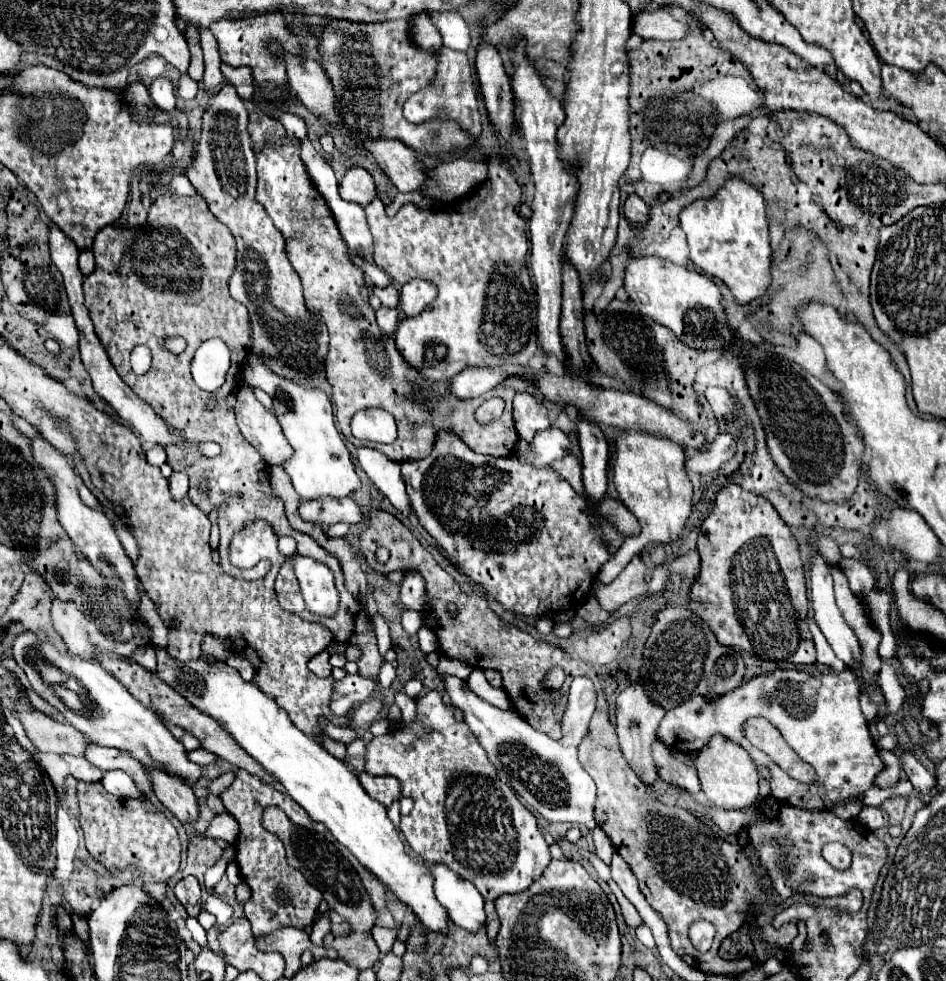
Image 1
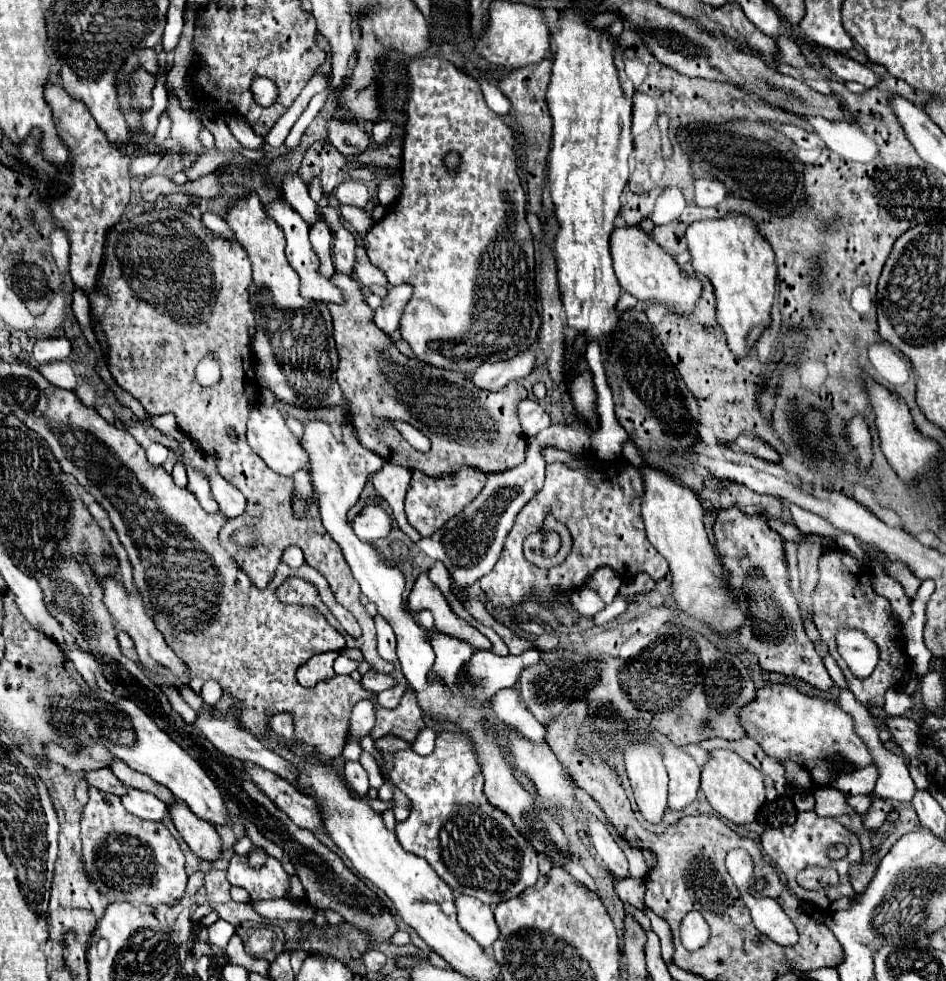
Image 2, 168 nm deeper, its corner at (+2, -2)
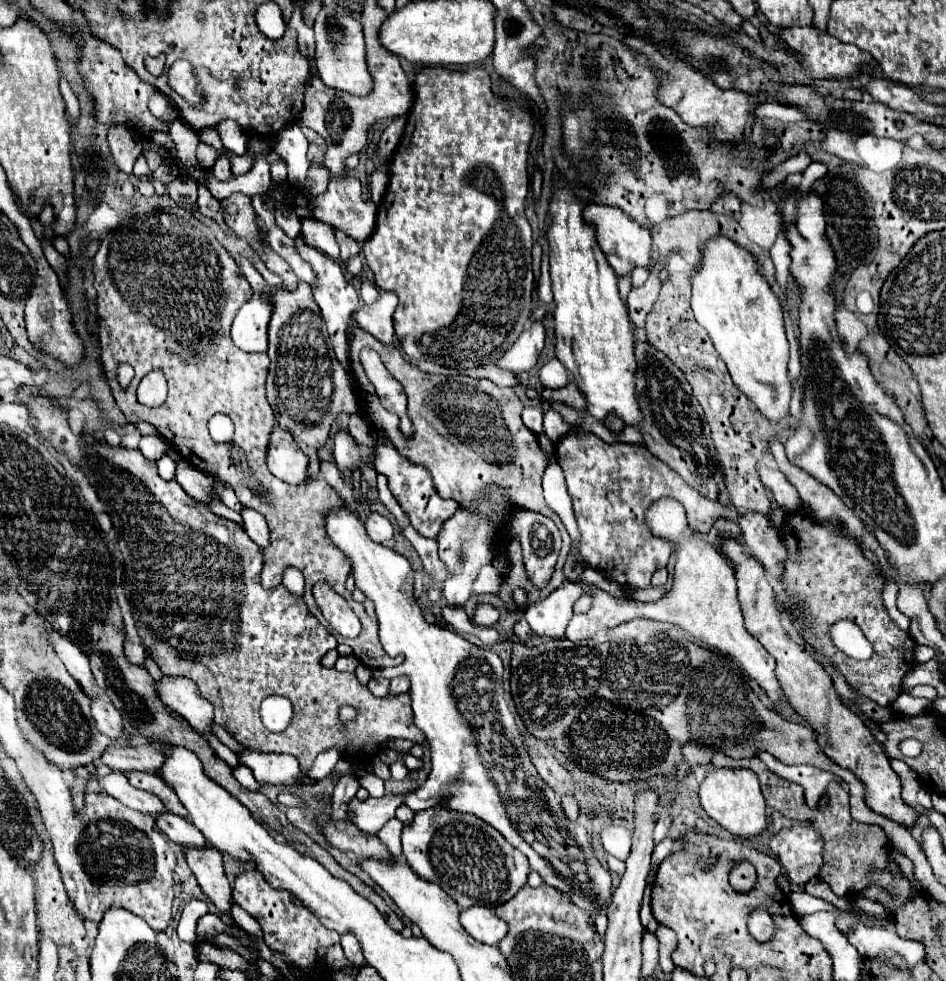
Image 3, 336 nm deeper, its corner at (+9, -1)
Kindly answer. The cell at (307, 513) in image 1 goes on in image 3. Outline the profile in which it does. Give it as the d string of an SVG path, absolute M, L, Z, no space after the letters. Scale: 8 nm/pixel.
M371 513L365 521L365 529L367 529L367 535L375 541L375 543L381 543L381 545L387 545L393 541L393 535L395 535L395 529L391 525L391 521L379 513Z

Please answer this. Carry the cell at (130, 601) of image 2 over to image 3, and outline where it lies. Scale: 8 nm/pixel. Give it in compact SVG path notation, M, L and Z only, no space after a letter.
M165 675L163 681L157 683L157 689L161 701L177 711L197 733L203 737L213 735L213 705L199 693L193 681Z

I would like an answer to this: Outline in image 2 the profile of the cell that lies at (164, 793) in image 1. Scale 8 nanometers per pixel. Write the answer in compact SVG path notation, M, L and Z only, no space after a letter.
M174 800L168 806L168 814L170 814L176 830L184 838L184 842L190 846L190 850L196 856L200 856L204 860L216 860L220 856L220 838L218 838L214 826L210 826L210 822L198 818L180 800Z

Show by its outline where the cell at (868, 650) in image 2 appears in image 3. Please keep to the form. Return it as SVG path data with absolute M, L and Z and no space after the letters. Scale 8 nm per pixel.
M843 619L831 627L831 639L833 639L835 647L839 647L851 659L865 661L873 655L871 643L865 639L863 631L849 619Z

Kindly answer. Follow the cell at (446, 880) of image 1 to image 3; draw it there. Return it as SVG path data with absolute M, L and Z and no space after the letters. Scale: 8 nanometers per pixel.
M481 905L461 911L461 925L473 939L487 945L497 945L507 935L507 925L495 913L491 913L491 909Z

